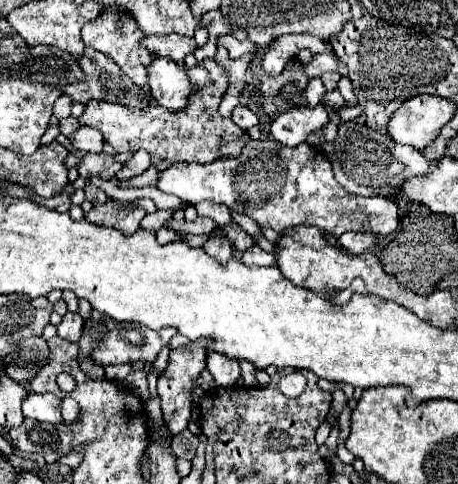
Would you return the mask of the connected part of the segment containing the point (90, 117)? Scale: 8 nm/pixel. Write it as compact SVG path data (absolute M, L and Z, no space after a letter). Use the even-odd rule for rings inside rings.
M205 59L203 67L209 71L211 83L205 85L201 91L197 91L189 99L189 107L179 113L169 113L165 107L149 107L149 109L129 109L125 105L107 103L107 101L89 101L85 107L85 113L81 115L79 123L89 125L101 131L103 139L113 145L117 153L137 151L145 149L151 155L151 165L161 169L171 167L173 163L198 163L206 164L219 158L219 147L223 143L235 141L242 137L244 131L231 119L223 119L217 111L225 87L227 87L227 73L223 67L219 67L213 59Z

